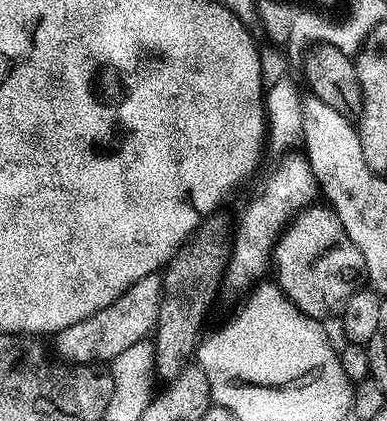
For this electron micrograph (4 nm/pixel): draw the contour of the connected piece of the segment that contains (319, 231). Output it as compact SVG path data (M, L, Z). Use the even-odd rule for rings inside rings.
M311 205L302 208L302 210L299 211L297 215L293 216L290 222L287 223L285 227L283 227L282 232L278 236L272 250L272 275L274 271L275 277L278 278L278 281L276 281L276 287L278 291L280 291L282 295L285 296L286 303L288 303L295 312L298 312L299 315L306 315L309 319L317 319L322 321L325 320L325 315L330 315L333 313L333 311L335 314L335 312L341 308L342 304L345 303L349 295L354 294L356 288L359 286L358 278L363 278L364 270L360 251L349 239L348 233L346 233L345 230L341 227L341 223L337 219L336 215L330 210L328 206L318 206L319 205Z

